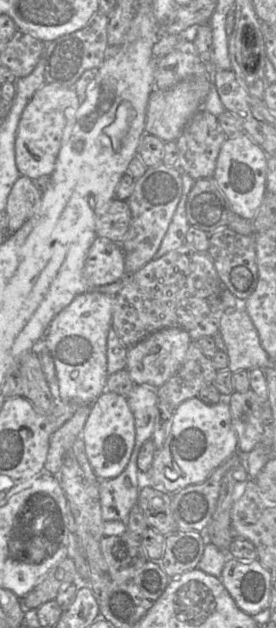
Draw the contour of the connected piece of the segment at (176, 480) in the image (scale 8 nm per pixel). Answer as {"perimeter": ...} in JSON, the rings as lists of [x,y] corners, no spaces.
{"perimeter":[[[198,397],[182,402],[174,410],[170,433],[155,453],[148,475],[157,490],[172,495],[189,485],[204,482],[212,472],[238,452],[228,398],[207,405]]]}

